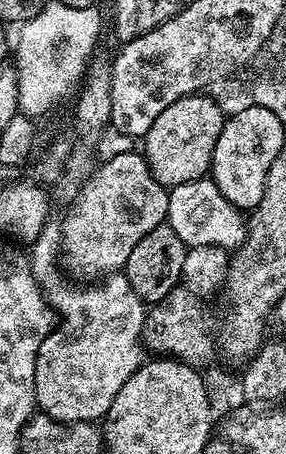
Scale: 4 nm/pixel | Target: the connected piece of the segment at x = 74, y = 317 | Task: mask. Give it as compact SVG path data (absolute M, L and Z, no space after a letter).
M48 223L28 249L32 275L42 289L47 304L60 318L53 331L44 339L44 343L40 343L40 351L36 355L34 399L41 412L47 413L57 421L97 422L105 418L108 407L112 407L116 391L120 391L120 387L124 387L124 383L128 383L131 375L142 365L144 360L142 332L148 305L140 299L140 295L136 295L136 291L132 291L125 272L122 271L109 274L99 284L103 284L99 289L77 289L59 264L61 243L61 228L57 224Z

